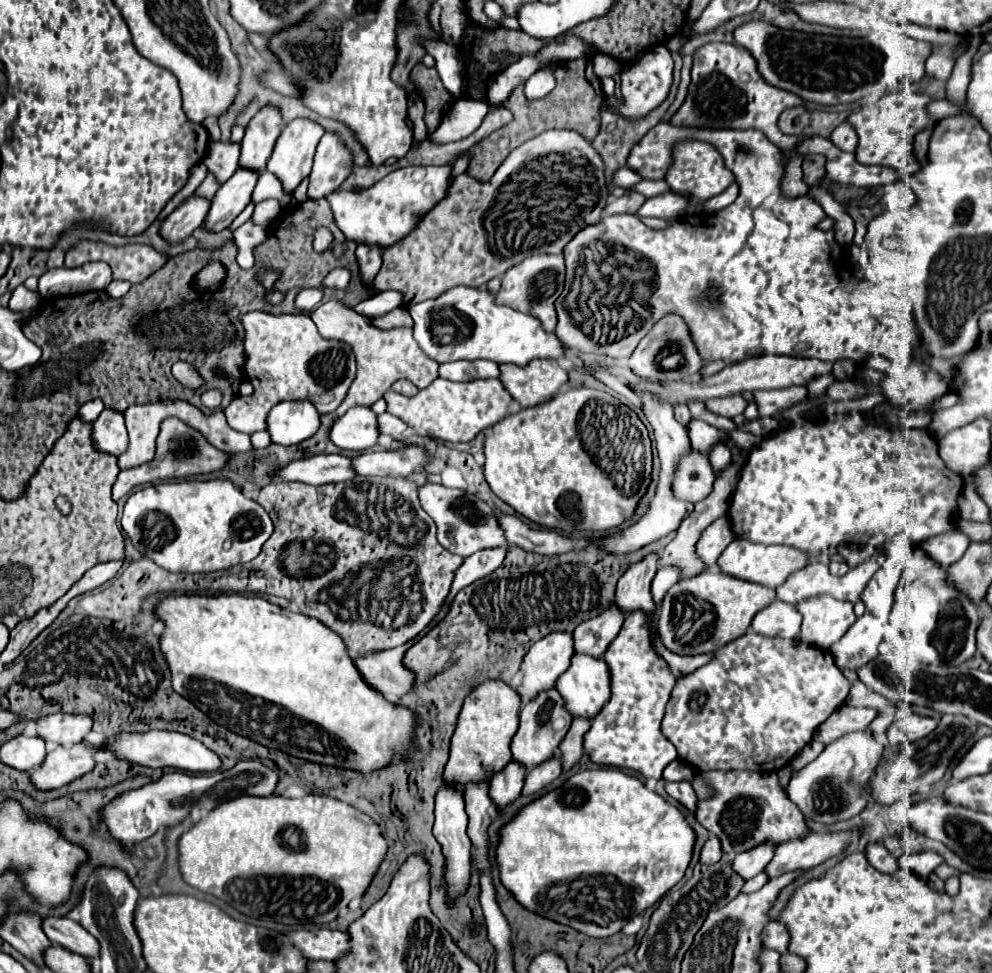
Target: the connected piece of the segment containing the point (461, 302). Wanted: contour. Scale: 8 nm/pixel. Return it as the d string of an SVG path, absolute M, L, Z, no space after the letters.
M455 286L437 300L411 304L407 310L413 318L413 336L417 344L437 362L485 358L499 364L511 362L525 366L535 358L563 358L561 342L555 334L545 332L537 318L497 304L495 294L487 288Z

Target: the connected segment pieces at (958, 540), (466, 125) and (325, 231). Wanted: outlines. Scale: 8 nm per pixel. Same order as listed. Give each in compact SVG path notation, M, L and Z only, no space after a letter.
M951 532L951 534L941 534L935 538L929 538L923 542L923 550L943 568L949 568L953 562L957 562L965 550L969 548L969 536L963 532Z
M459 98L453 108L443 118L441 126L427 136L431 144L447 144L467 138L481 126L489 108L485 102L477 102L471 98Z
M321 226L314 234L313 248L316 252L324 252L331 248L334 237L328 228Z

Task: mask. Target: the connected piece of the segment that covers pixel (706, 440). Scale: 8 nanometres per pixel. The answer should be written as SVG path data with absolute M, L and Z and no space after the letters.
M689 420L687 424L687 434L691 438L691 446L699 452L709 452L709 448L717 442L717 440L723 440L723 438L729 438L727 432L723 430L717 430L713 426L709 426L707 422L703 420Z

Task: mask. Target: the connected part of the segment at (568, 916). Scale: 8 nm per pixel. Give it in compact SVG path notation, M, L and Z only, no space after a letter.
M595 768L595 770L585 770L585 772L571 776L561 788L551 790L545 796L541 796L539 800L531 802L529 806L525 806L519 812L519 816L513 822L503 826L501 842L497 848L497 864L499 864L499 872L501 872L501 882L527 910L537 912L549 920L561 922L565 926L571 926L587 936L605 938L605 936L617 934L627 924L629 918L643 914L649 906L653 906L667 890L671 890L683 878L683 874L691 862L691 856L693 856L695 840L697 840L697 834L685 820L685 814L677 806L663 800L657 792L649 790L637 776L625 774L623 770L617 770L617 768Z

